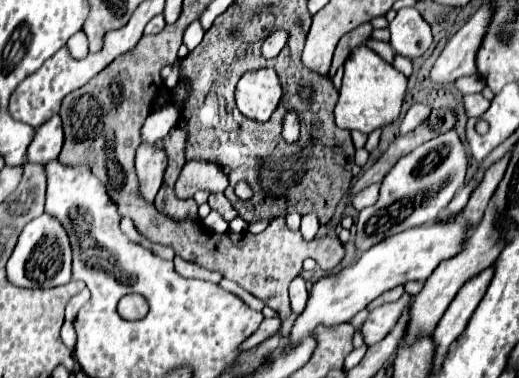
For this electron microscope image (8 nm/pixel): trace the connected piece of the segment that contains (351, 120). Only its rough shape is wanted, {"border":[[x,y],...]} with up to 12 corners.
{"border":[[360,45],[344,63],[340,129],[398,119],[404,75]]}

